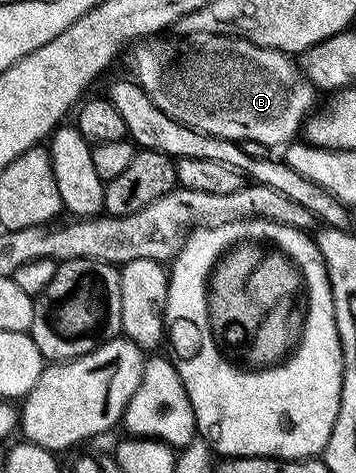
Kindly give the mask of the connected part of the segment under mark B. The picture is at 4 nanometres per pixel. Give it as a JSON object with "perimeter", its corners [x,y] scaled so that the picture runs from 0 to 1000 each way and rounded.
{"perimeter":[[[548,72],[497,80],[478,89],[407,85],[371,99],[374,116],[362,123],[371,163],[407,188],[413,203],[424,203],[435,228],[469,237],[469,245],[503,254],[503,262],[525,271],[652,300],[725,300],[758,313],[789,313],[843,285],[834,281],[879,224],[885,184],[857,167],[843,137],[815,116],[646,72]]]}

